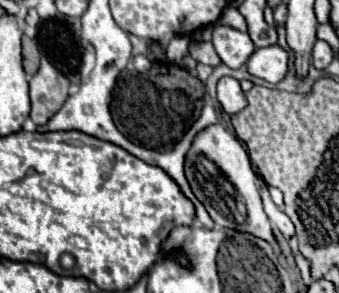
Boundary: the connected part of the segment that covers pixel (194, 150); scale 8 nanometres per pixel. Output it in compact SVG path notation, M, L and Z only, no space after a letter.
M216 122L196 134L186 154L184 172L194 196L204 204L206 212L218 226L248 232L268 242L274 240L270 220L260 200L260 190L258 190L260 178L250 164L244 144L226 126Z

